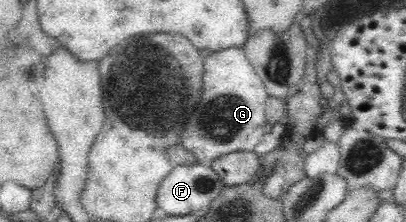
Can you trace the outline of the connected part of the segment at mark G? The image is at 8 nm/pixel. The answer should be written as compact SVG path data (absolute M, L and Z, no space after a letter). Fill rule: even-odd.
M230 47L206 56L202 79L202 99L188 123L184 125L184 133L180 135L178 144L203 163L236 151L253 151L265 134L266 103L269 95L244 50Z

